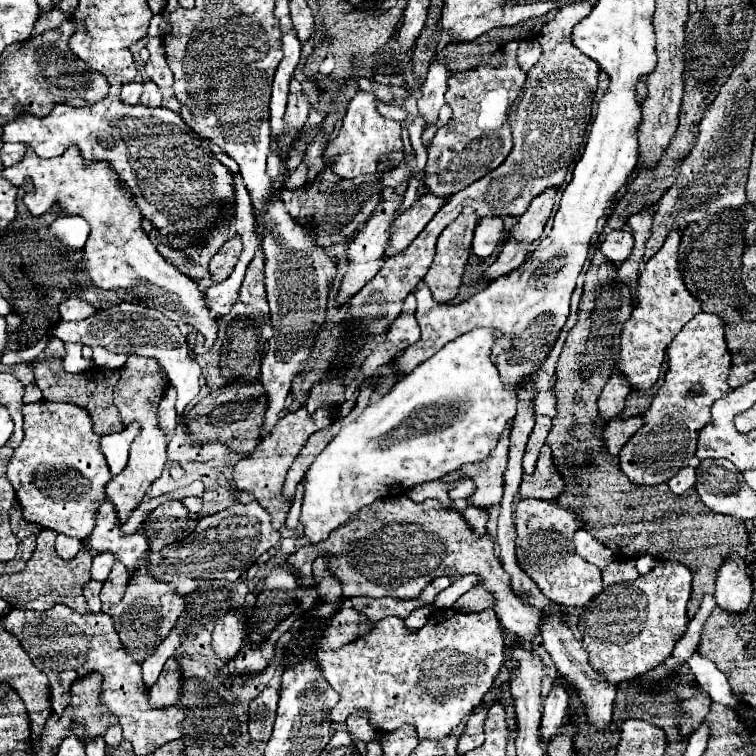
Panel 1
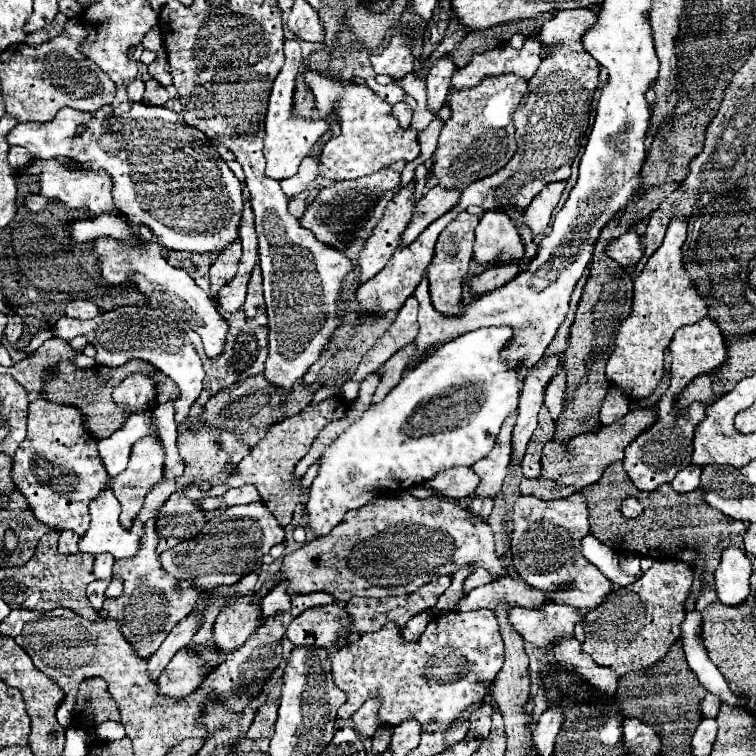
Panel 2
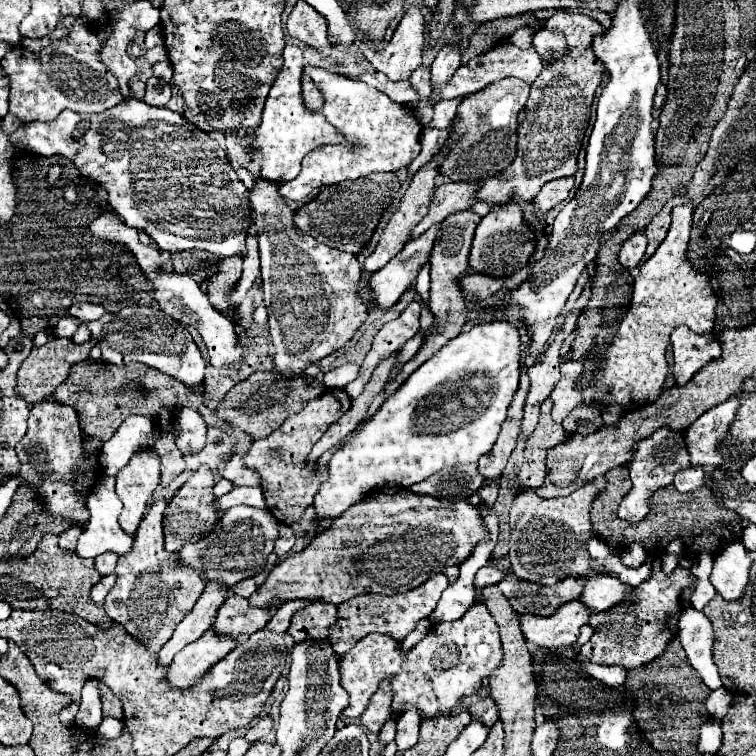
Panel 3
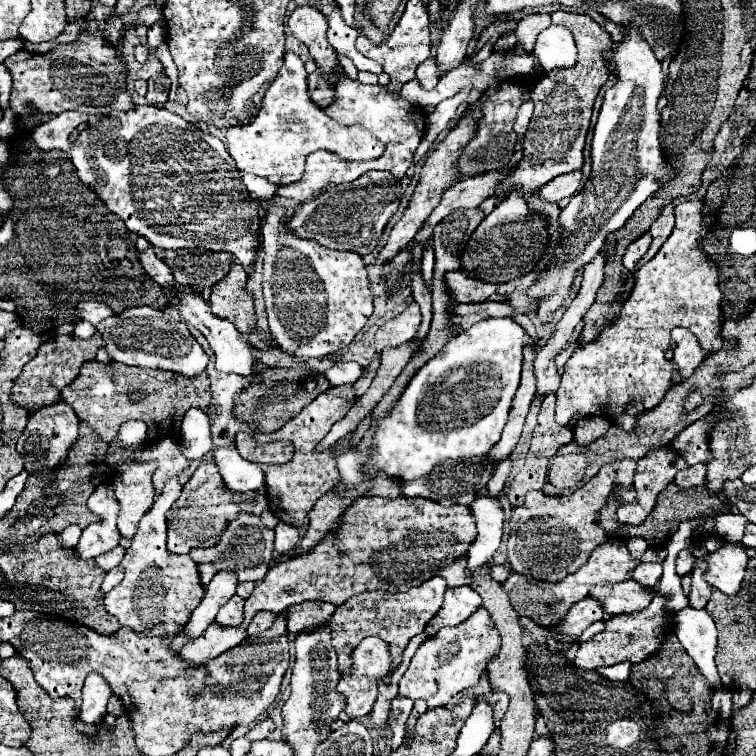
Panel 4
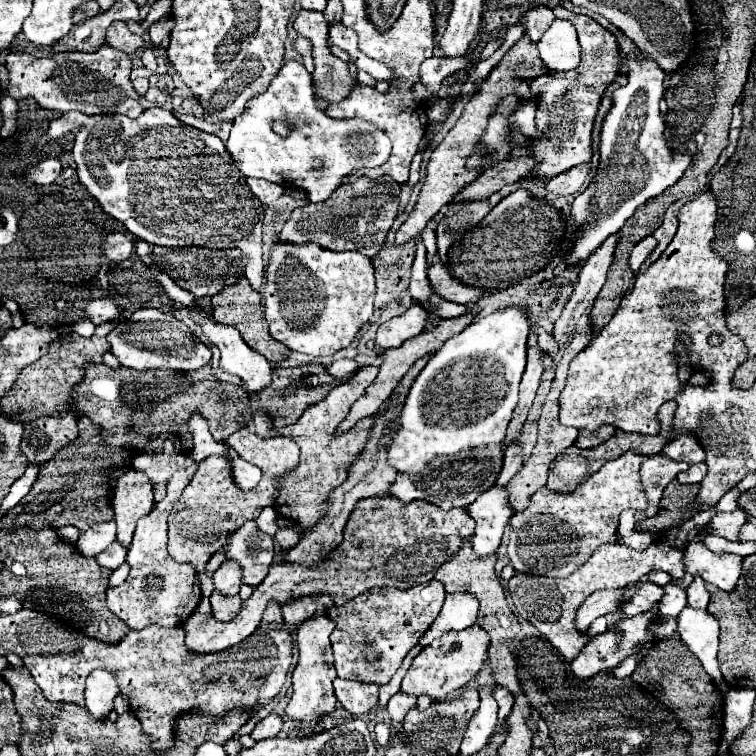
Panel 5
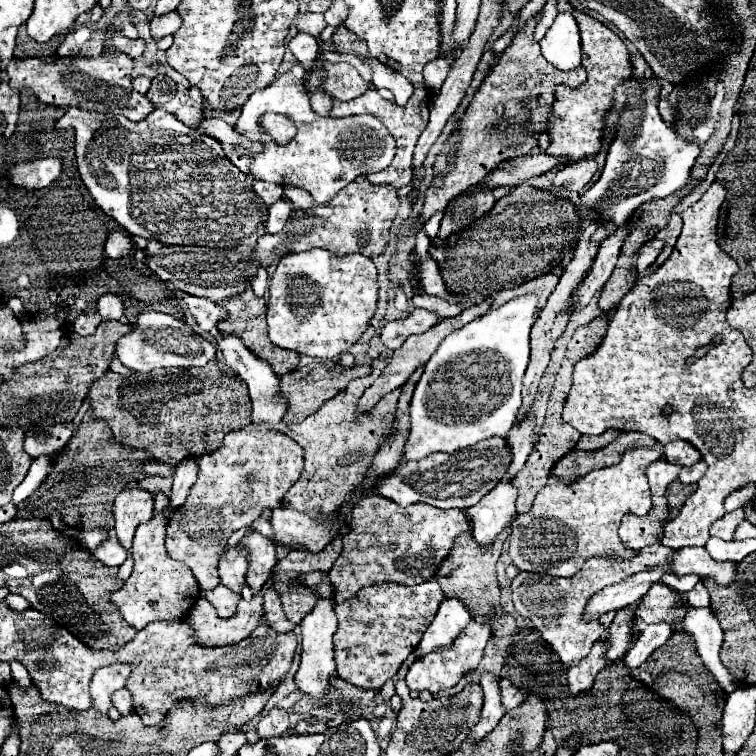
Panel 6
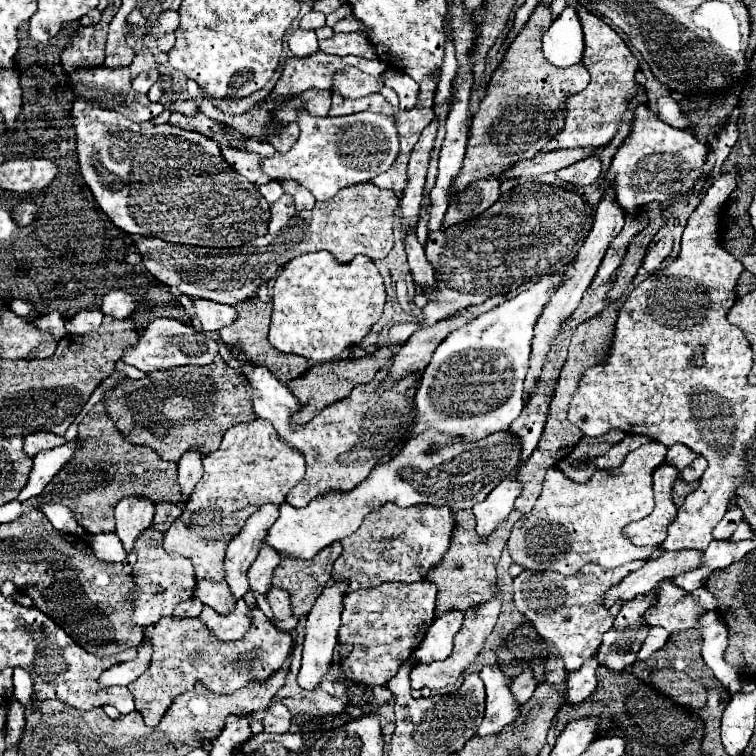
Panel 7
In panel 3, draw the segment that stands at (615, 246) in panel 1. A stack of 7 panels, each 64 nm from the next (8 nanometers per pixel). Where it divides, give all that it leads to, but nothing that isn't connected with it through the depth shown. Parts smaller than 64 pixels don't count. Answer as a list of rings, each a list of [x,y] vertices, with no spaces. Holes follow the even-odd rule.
[[[636,232],[628,240],[624,240],[624,244],[620,246],[618,260],[624,268],[636,268],[642,260],[644,252],[646,252],[646,236],[644,236],[644,232]]]

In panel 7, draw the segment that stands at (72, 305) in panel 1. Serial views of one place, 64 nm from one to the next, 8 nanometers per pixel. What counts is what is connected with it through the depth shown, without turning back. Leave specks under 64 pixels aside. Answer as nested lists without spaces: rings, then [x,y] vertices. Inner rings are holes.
[[[112,290],[102,300],[102,314],[112,318],[128,318],[136,310],[136,302],[124,290]]]

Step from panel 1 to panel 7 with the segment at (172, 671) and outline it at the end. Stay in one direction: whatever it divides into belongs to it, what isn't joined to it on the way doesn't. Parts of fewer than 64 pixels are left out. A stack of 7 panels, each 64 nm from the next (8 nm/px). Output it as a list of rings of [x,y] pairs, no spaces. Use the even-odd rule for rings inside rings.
[[[392,502],[382,504],[380,510],[364,516],[360,528],[342,540],[342,556],[334,562],[332,578],[336,582],[348,582],[348,592],[380,586],[382,582],[416,582],[424,580],[428,572],[442,560],[450,548],[450,536],[454,532],[456,518],[448,506],[408,506],[400,508]],[[242,598],[236,602],[236,610],[228,616],[220,616],[212,606],[204,606],[200,612],[200,620],[202,624],[212,632],[212,636],[216,636],[218,640],[240,640],[244,636],[244,632],[248,632],[250,628],[250,620],[248,620],[248,612],[252,612],[252,606],[248,606]]]

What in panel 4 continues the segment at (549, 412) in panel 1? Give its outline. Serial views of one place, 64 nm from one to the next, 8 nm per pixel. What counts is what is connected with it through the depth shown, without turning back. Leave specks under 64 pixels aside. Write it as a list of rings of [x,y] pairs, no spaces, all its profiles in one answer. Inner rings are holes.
[[[688,200],[676,206],[676,224],[668,240],[662,244],[658,254],[646,262],[636,274],[634,274],[634,288],[630,298],[626,300],[622,314],[616,318],[616,322],[610,328],[604,328],[596,342],[586,344],[578,348],[572,358],[564,366],[560,388],[556,390],[556,422],[568,424],[572,416],[604,416],[616,424],[620,424],[624,430],[634,428],[634,416],[654,408],[670,390],[670,378],[672,378],[672,364],[666,358],[666,350],[670,346],[670,332],[676,326],[684,326],[690,332],[696,334],[700,344],[712,352],[720,350],[722,346],[728,346],[722,340],[720,326],[722,326],[722,292],[718,288],[718,274],[716,266],[708,262],[708,258],[698,250],[698,238],[708,232],[708,228],[702,224],[704,204],[702,200]]]

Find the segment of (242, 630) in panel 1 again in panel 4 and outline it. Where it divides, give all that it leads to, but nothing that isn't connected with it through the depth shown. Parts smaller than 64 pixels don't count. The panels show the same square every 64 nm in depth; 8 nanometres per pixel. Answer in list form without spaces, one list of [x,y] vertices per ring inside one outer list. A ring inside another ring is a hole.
[[[235,594],[220,608],[216,616],[216,624],[220,626],[240,626],[243,621],[243,609],[245,600]],[[268,610],[258,612],[258,614],[252,618],[252,626],[248,626],[248,628],[246,628],[248,636],[254,636],[254,634],[262,632],[264,628],[268,628],[268,626],[272,624],[272,620],[274,620],[274,618],[276,618],[276,614],[274,614],[274,612],[268,612]]]

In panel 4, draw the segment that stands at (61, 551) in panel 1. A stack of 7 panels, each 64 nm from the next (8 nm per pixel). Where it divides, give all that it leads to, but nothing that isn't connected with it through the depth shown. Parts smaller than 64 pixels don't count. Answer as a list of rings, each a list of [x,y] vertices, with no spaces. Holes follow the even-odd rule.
[[[68,526],[64,528],[60,534],[58,534],[58,540],[60,544],[64,544],[64,548],[74,548],[78,544],[78,538],[80,538],[80,526]]]

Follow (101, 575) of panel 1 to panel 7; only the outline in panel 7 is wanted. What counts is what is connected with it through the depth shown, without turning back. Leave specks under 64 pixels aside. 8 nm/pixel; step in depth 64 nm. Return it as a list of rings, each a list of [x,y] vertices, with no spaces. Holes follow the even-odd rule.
[[[114,532],[92,536],[92,550],[96,558],[104,562],[124,562],[128,556],[126,550],[122,548],[120,538]]]

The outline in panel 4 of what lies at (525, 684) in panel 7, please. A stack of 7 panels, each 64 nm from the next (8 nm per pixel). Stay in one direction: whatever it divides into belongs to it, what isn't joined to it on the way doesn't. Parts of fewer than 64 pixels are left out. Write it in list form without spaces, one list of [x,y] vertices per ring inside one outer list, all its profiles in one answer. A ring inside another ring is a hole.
[[[492,692],[492,694],[484,696],[484,700],[488,700],[488,702],[492,704],[492,708],[494,708],[494,720],[496,720],[496,722],[502,720],[502,716],[504,716],[504,712],[506,712],[506,708],[508,708],[508,696],[506,696],[506,694],[496,694],[496,692]]]

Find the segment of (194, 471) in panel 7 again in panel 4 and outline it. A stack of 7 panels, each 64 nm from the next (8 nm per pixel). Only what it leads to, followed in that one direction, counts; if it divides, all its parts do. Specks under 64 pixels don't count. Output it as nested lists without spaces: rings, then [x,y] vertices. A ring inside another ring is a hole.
[[[178,478],[168,480],[162,494],[138,524],[138,532],[132,538],[130,548],[122,558],[124,580],[104,596],[104,608],[118,618],[122,626],[130,626],[134,632],[156,632],[156,636],[176,634],[200,604],[204,588],[200,582],[198,566],[184,554],[172,554],[166,548],[166,512],[178,498],[182,486]]]

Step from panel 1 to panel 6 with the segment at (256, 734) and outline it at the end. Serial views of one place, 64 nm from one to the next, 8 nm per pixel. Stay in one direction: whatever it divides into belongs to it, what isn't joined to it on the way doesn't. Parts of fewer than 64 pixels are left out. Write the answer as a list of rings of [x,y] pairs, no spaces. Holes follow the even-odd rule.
[[[272,708],[256,726],[260,738],[268,736],[282,736],[288,730],[288,712],[280,708]]]

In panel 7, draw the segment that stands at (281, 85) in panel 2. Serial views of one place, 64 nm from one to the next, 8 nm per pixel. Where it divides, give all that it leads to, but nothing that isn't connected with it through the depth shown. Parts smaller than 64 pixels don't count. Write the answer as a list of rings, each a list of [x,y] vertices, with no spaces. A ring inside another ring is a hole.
[[[264,96],[256,100],[256,108],[276,110],[282,106],[292,106],[298,110],[300,138],[288,152],[274,152],[268,158],[262,158],[260,170],[276,182],[296,180],[300,186],[308,188],[318,202],[326,202],[338,194],[340,188],[370,182],[374,176],[386,172],[398,154],[398,132],[390,116],[380,116],[374,112],[358,112],[338,118],[316,118],[304,110],[298,96],[288,98],[270,98]]]

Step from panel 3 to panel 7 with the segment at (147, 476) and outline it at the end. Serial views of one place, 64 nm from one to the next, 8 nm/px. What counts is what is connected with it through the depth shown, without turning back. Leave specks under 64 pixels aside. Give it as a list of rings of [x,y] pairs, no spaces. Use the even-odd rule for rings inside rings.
[[[126,496],[114,508],[116,534],[124,544],[126,552],[132,552],[136,536],[152,524],[154,504],[144,496]]]

